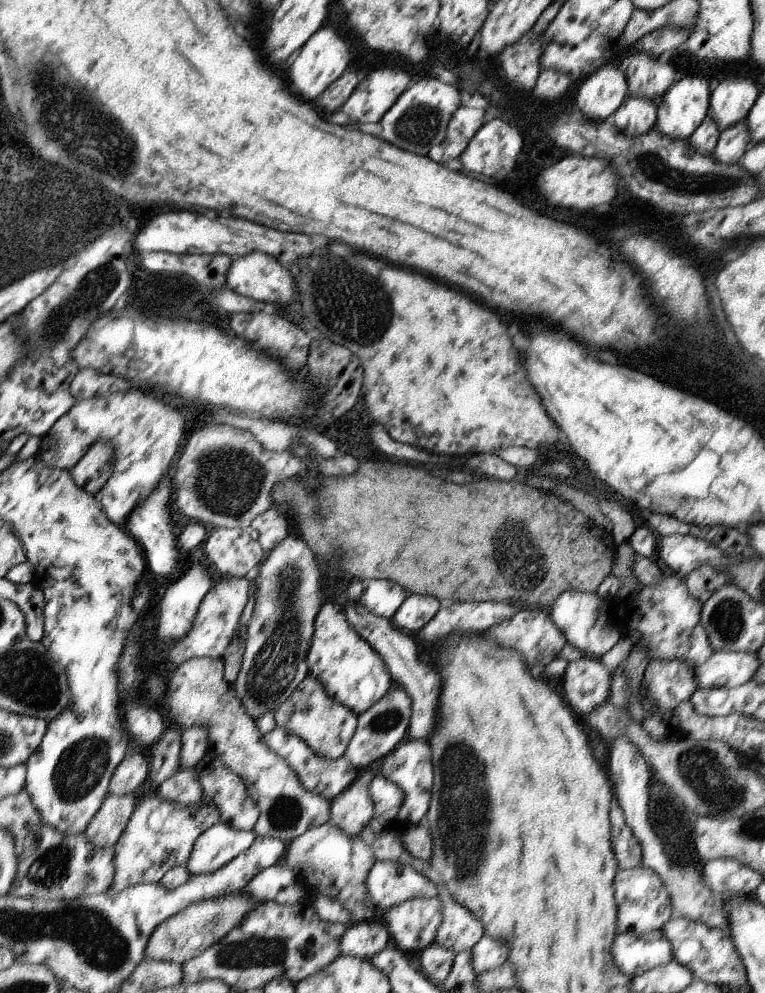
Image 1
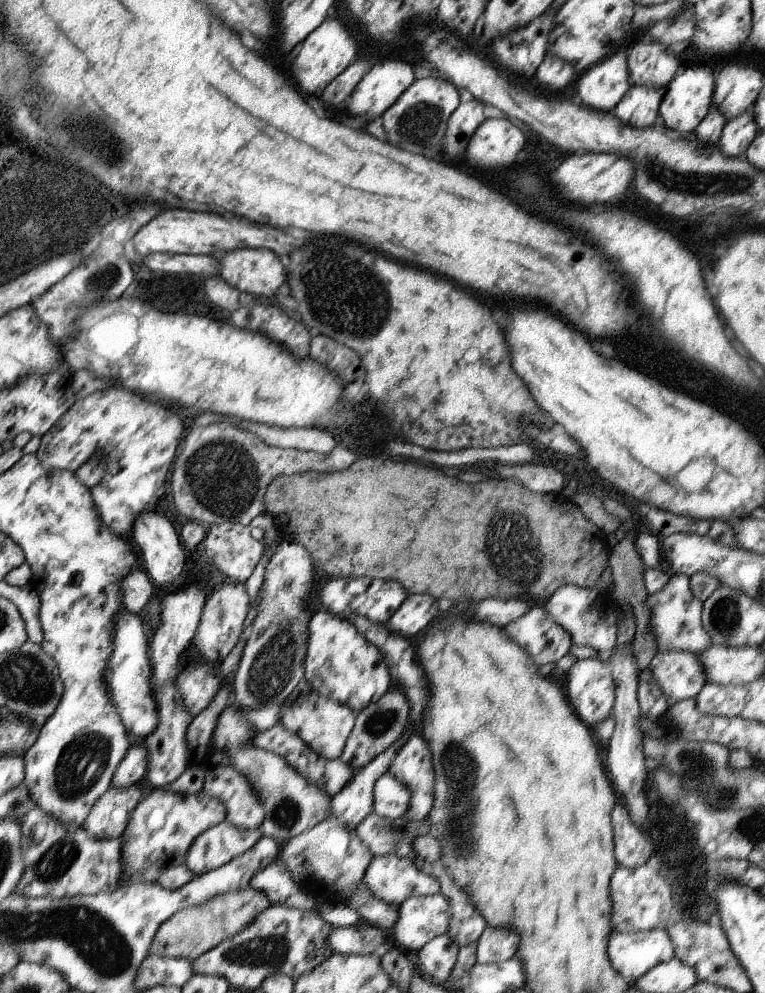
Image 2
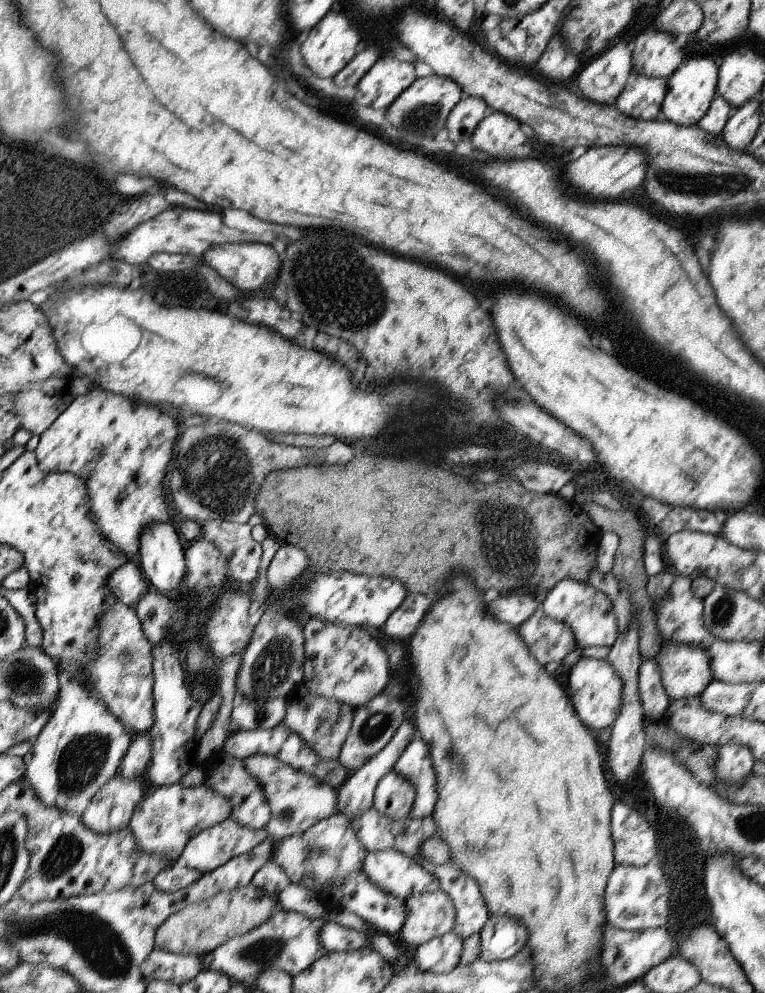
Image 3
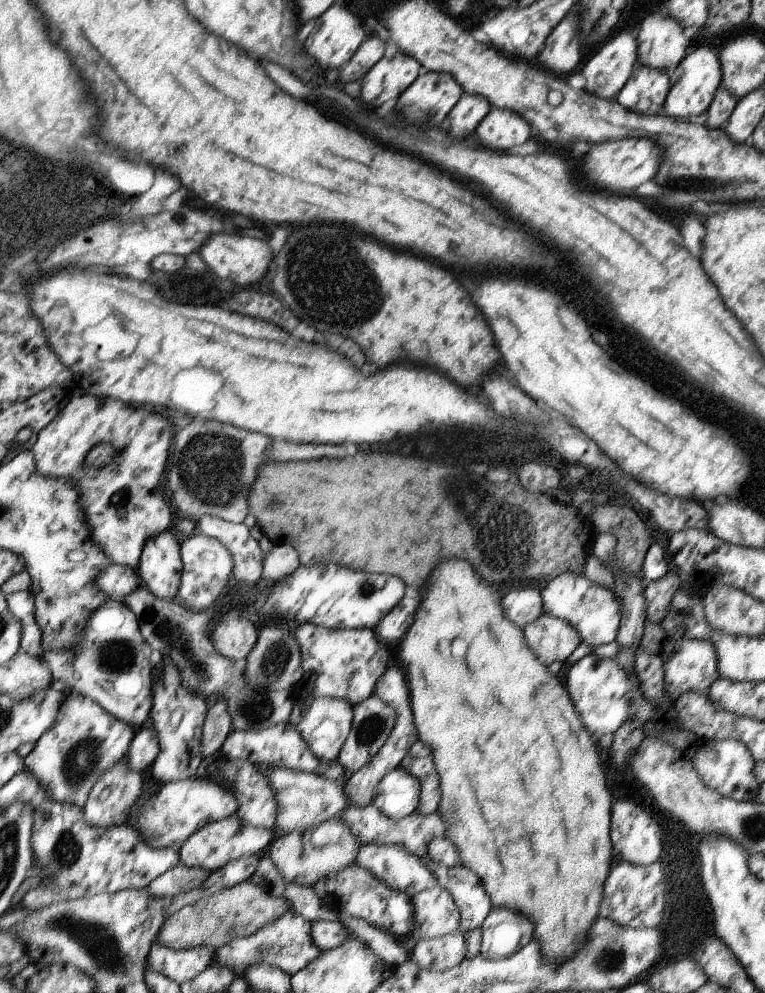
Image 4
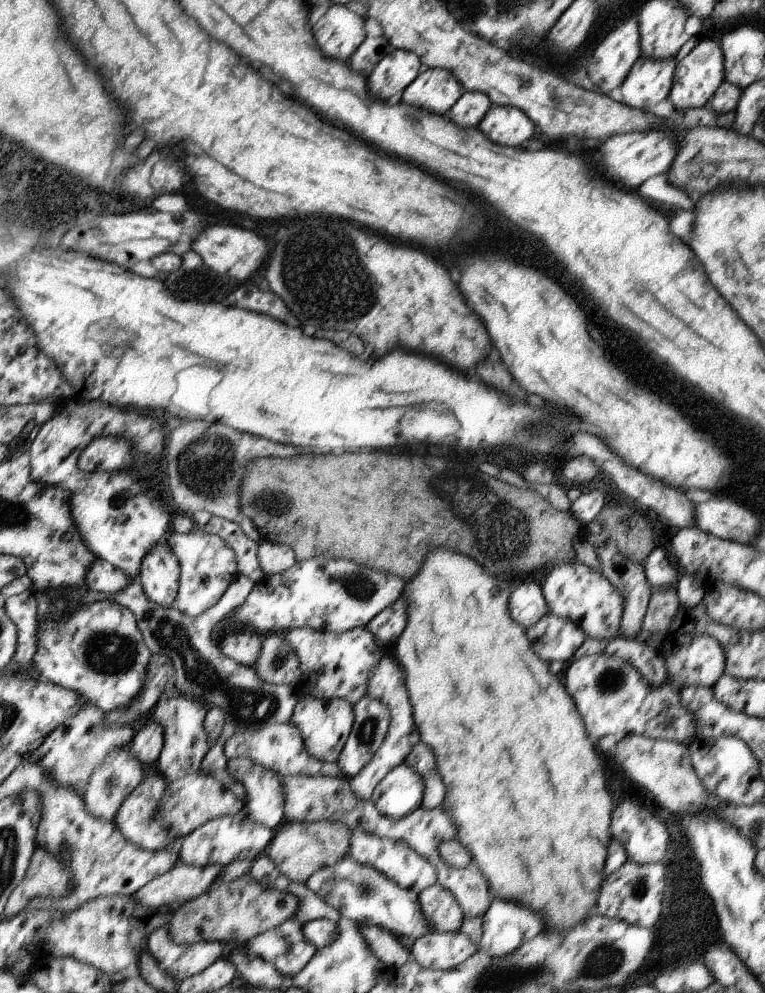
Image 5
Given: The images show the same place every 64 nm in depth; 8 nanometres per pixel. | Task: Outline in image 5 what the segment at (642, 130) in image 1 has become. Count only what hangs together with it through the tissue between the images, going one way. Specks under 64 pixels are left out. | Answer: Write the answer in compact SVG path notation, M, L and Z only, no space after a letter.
M640 54L624 83L619 87L616 97L620 99L618 94L622 92L622 102L624 104L628 104L632 108L638 108L640 111L650 110L652 106L656 106L670 95L676 66L675 56L656 59Z

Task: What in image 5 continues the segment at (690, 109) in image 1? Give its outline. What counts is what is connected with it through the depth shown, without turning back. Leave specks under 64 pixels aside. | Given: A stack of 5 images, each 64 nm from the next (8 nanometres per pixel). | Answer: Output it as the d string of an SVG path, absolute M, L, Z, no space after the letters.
M710 39L700 41L699 44L684 58L678 62L670 92L670 100L676 111L696 109L709 104L715 91L725 80L725 59L721 48Z

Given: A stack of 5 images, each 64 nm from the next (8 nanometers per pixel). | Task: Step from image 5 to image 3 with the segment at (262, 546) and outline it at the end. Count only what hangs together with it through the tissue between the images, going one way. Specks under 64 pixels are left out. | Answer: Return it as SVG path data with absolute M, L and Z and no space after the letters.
M282 543L267 568L269 594L278 597L278 592L284 592L288 582L298 578L306 570L306 566L310 568L310 560L305 549Z

